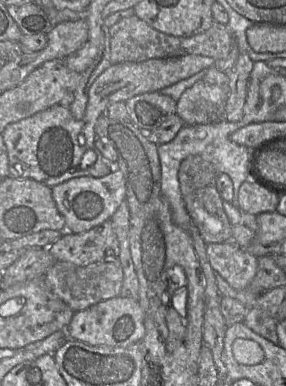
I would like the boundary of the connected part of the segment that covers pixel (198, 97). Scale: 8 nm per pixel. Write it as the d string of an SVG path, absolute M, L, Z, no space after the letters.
M197 81L177 101L177 115L185 125L210 124L225 120L228 93L217 85Z

